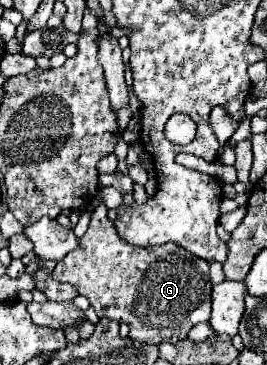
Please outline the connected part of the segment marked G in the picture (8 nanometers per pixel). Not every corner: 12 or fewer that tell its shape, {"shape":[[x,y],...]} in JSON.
{"shape":[[101,200],[51,276],[139,342],[209,322],[209,262],[121,240]]}

